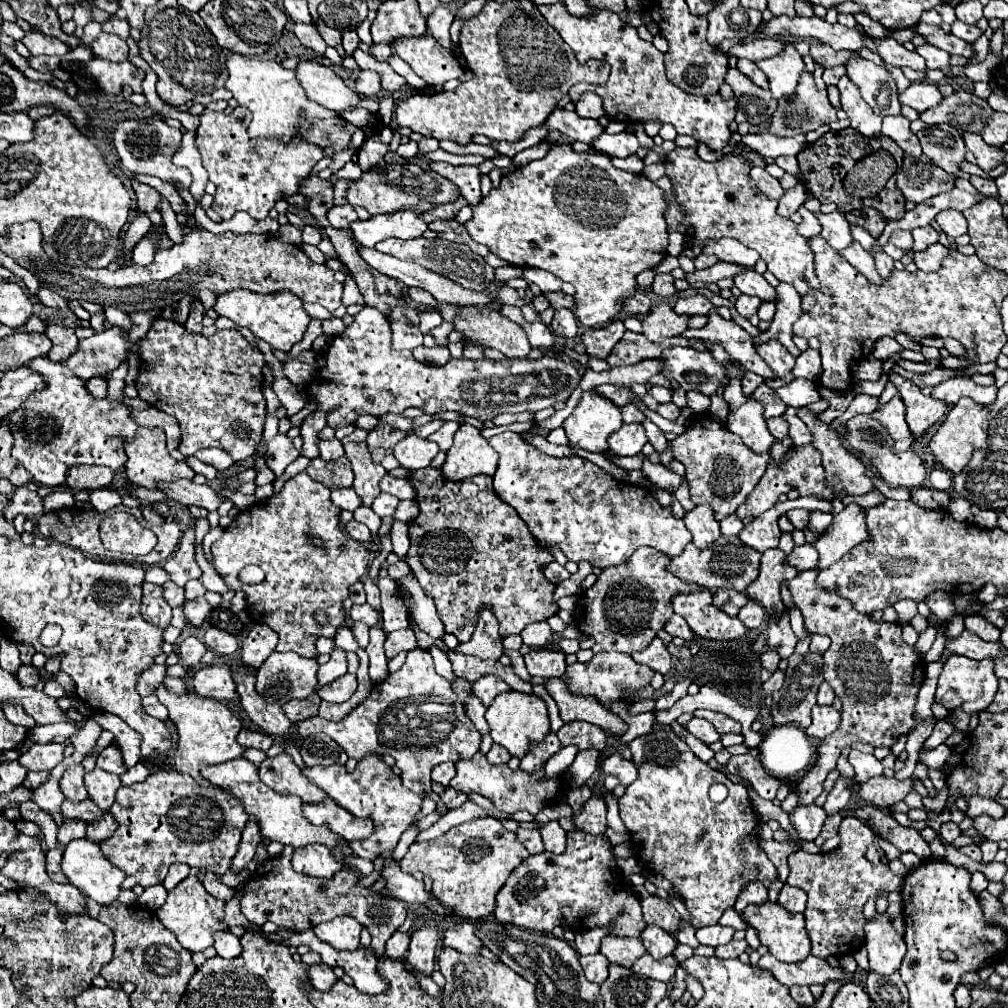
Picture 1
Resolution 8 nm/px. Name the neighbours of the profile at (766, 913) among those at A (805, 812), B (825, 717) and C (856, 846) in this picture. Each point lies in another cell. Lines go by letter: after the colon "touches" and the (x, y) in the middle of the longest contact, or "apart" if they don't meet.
A: apart
B: apart
C: touches (807, 932)

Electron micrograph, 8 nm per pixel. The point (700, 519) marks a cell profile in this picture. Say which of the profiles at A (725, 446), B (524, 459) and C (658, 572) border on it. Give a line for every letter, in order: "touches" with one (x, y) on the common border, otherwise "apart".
A: touches (711, 508)
B: touches (687, 529)
C: apart

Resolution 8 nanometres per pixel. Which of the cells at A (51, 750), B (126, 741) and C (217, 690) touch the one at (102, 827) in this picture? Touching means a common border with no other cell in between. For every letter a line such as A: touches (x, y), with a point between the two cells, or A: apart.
A: apart
B: apart
C: apart

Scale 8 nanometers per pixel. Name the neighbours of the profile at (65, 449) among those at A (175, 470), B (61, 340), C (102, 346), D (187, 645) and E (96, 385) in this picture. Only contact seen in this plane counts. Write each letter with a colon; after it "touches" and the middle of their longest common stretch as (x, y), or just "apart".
A: touches (123, 445)
B: touches (54, 360)
C: touches (73, 372)
D: apart
E: touches (91, 393)

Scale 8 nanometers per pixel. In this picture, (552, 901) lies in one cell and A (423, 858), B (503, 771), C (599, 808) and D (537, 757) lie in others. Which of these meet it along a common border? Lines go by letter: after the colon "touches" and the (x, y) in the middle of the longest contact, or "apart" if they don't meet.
A: touches (505, 883)
B: apart
C: touches (591, 833)
D: apart

